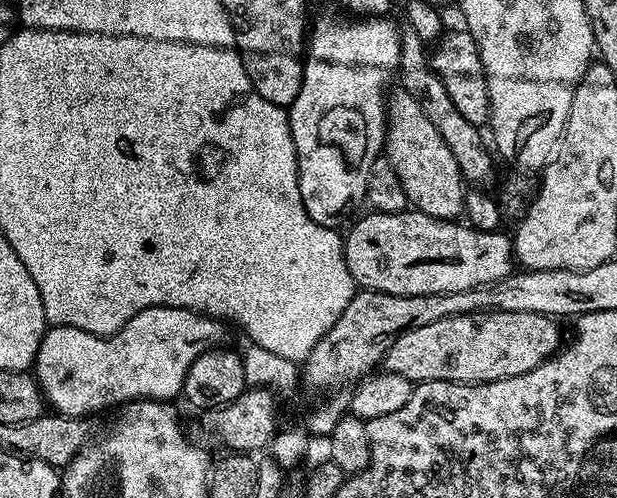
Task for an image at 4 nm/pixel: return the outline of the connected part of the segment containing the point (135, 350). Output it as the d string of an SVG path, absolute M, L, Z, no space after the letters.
M148 307L135 313L135 317L131 317L131 321L127 321L127 325L120 327L116 333L104 337L83 329L53 325L46 330L39 345L35 378L46 404L59 415L93 417L96 411L112 403L124 405L138 399L173 401L176 395L184 392L187 369L191 369L194 361L209 348L226 342L225 330L227 327L222 320L182 307Z

